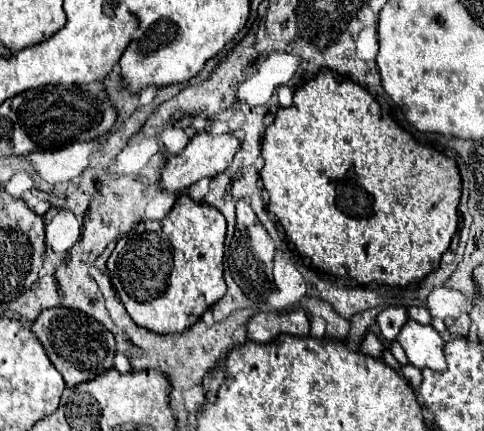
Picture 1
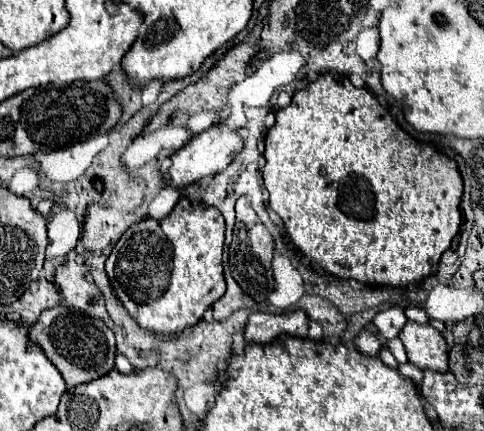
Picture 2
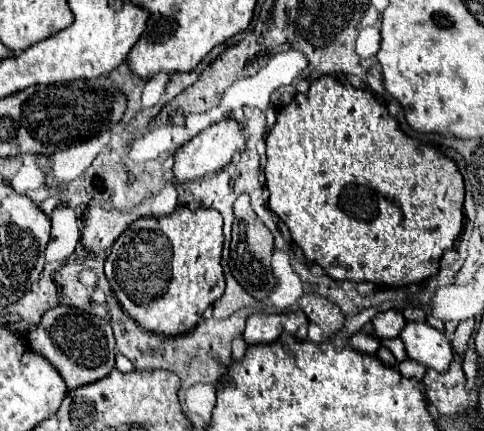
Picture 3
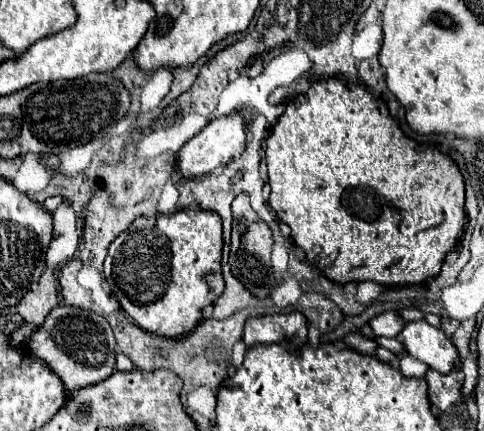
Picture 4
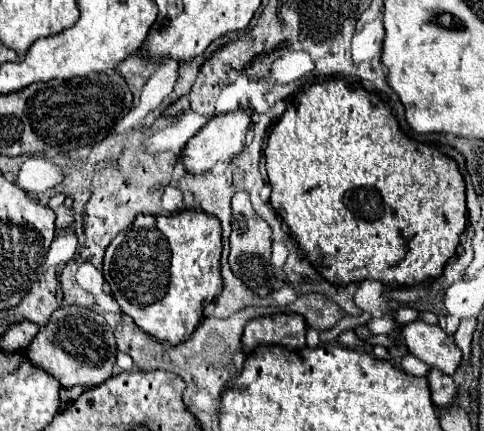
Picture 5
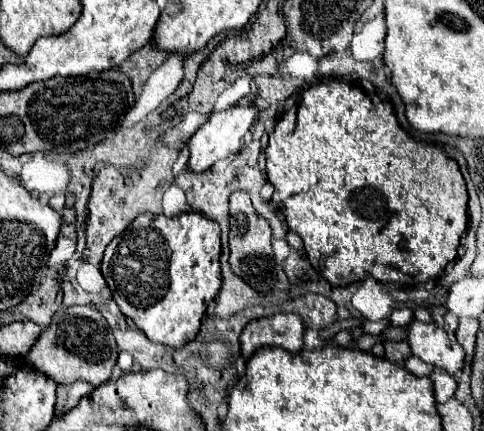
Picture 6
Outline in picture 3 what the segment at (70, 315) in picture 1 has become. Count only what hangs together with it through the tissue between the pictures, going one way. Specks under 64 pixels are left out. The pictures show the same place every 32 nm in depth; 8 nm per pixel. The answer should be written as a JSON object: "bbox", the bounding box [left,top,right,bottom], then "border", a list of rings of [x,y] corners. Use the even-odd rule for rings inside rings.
{"bbox":[28,306,114,390],"border":[[[56,306],[48,310],[42,322],[28,332],[28,346],[44,356],[62,376],[68,390],[76,390],[80,386],[102,380],[114,370],[114,334],[108,320],[92,316],[88,312],[80,312],[70,306]]]}

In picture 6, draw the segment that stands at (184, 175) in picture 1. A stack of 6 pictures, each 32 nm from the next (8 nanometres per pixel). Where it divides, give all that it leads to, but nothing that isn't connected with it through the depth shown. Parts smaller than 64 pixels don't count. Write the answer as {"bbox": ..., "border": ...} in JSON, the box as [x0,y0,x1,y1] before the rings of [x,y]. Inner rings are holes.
{"bbox":[188,104,258,172],"border":[[[234,104],[226,110],[214,110],[208,120],[192,134],[192,138],[188,140],[188,148],[190,148],[190,160],[188,166],[194,172],[204,172],[210,166],[214,166],[218,160],[228,158],[230,154],[238,152],[244,144],[244,136],[246,132],[250,132],[256,116],[258,116],[258,106],[256,104]],[[242,142],[242,144],[240,144]]]}

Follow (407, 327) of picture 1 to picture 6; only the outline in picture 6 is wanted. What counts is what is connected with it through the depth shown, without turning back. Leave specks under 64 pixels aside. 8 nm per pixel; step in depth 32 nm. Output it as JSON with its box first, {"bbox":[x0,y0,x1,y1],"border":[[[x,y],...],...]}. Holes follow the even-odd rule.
{"bbox":[408,322,464,374],"border":[[[418,322],[410,324],[408,344],[412,354],[420,360],[444,368],[448,374],[456,374],[464,368],[464,348],[456,340],[456,336],[448,334],[444,328],[432,322]]]}

